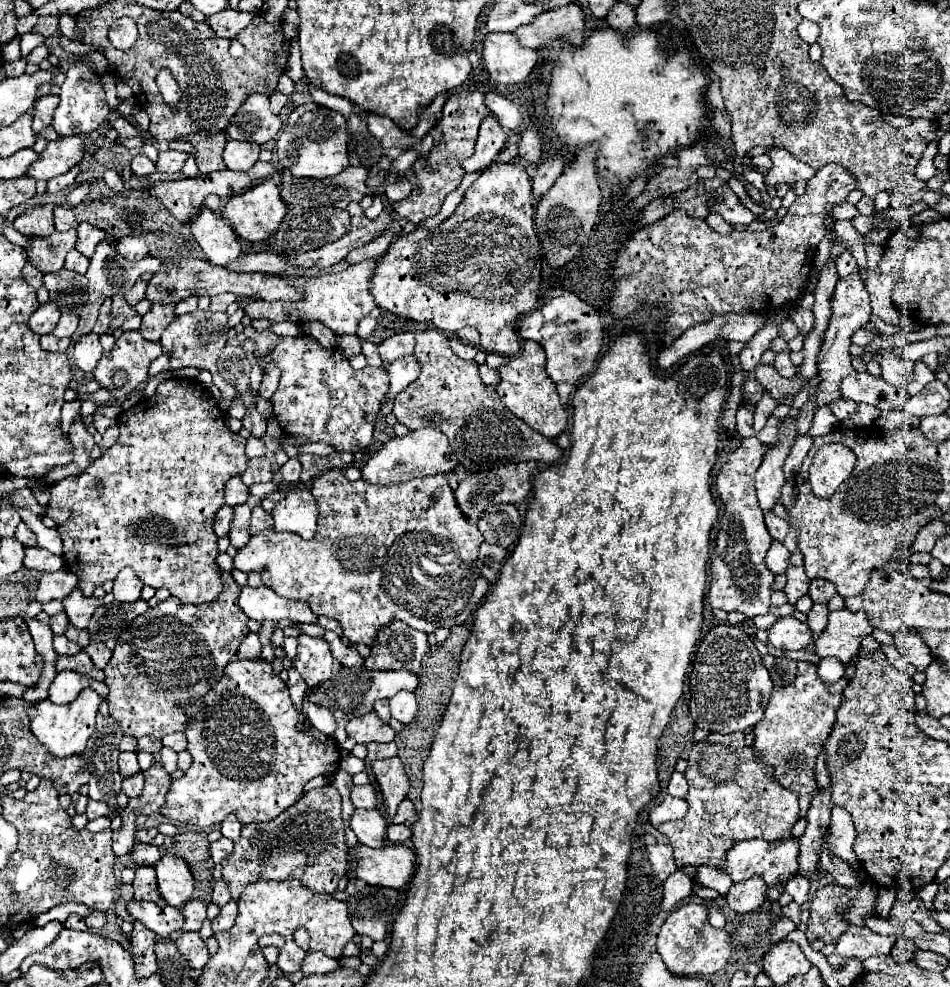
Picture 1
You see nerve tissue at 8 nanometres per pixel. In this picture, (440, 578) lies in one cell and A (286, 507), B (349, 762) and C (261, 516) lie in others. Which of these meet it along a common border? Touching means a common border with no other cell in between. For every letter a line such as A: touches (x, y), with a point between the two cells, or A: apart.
A: touches (316, 521)
B: apart
C: touches (262, 531)

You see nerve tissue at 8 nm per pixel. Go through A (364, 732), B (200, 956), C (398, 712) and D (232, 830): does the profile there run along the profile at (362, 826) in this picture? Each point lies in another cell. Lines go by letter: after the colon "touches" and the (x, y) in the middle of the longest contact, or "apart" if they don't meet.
A: apart
B: apart
C: apart
D: apart

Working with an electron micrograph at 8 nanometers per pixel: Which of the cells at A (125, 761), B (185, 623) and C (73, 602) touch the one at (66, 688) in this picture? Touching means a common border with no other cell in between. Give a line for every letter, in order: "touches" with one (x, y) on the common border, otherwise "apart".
A: apart
B: touches (108, 690)
C: apart

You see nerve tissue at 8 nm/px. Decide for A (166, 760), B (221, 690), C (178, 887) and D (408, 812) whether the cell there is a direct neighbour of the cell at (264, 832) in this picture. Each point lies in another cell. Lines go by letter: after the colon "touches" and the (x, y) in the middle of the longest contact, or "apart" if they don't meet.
A: apart
B: touches (274, 817)
C: apart
D: apart

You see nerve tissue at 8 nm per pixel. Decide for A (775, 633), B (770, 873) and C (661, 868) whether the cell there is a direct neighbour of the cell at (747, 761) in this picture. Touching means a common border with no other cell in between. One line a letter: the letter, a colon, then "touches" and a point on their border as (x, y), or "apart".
A: apart
B: touches (748, 839)
C: touches (673, 856)

